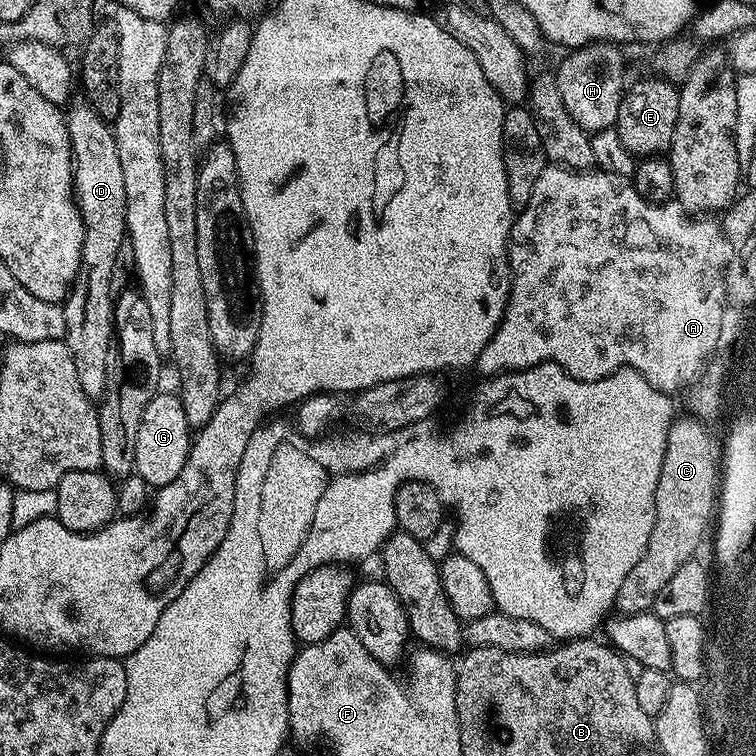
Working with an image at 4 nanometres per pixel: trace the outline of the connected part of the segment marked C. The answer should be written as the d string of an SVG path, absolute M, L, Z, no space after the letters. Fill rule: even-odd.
M677 415L672 421L668 433L666 434L665 454L662 458L662 474L658 478L658 490L654 490L654 530L650 530L650 542L646 542L646 550L642 554L642 558L638 562L638 566L634 566L634 570L630 570L630 574L626 574L622 586L618 586L618 596L614 605L615 611L620 614L629 612L646 612L651 609L654 598L658 598L658 594L662 590L662 586L666 586L666 582L670 582L670 578L678 570L678 566L682 566L688 560L693 559L697 555L696 547L704 540L704 535L709 535L710 525L714 520L714 513L718 508L718 481L721 479L722 468L718 463L718 448L712 445L712 436L708 433L708 428L700 420L695 420L692 416Z

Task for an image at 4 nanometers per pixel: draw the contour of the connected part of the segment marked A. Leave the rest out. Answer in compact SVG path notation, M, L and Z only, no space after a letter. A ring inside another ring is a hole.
M549 163L543 170L542 174L538 174L538 182L534 182L534 194L530 194L530 202L526 202L518 212L518 215L512 222L512 235L508 238L508 270L512 277L512 291L508 294L508 304L504 308L504 316L500 320L498 330L490 338L488 345L482 350L482 354L477 358L474 368L475 371L481 372L481 377L491 378L501 375L505 372L518 372L525 368L532 368L535 364L556 364L563 372L573 376L576 380L601 380L604 376L609 376L612 372L618 371L620 368L632 368L638 374L642 374L646 378L646 382L650 382L650 386L654 386L660 392L676 394L679 388L687 385L692 386L697 383L693 377L703 360L705 353L712 346L712 341L716 339L716 331L720 323L720 264L723 259L722 245L720 235L724 233L723 227L719 223L716 224L715 219L709 218L707 215L700 214L693 218L689 213L684 211L684 207L675 202L667 204L651 204L646 202L646 198L642 198L638 194L638 190L633 186L631 180L623 180L609 172L601 172L599 170L577 170L574 168L566 168L559 163Z

